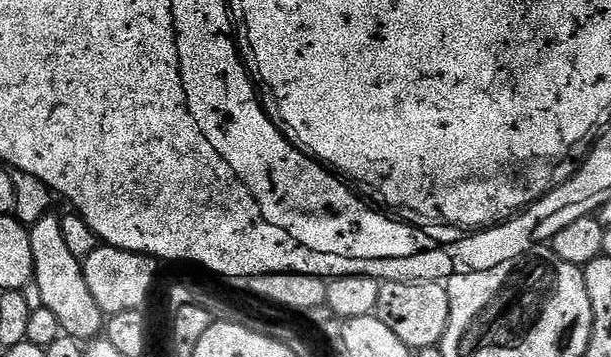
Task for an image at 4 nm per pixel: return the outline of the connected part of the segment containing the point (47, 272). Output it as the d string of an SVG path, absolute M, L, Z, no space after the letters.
M48 213L29 227L29 245L33 245L33 265L35 277L34 290L39 290L38 302L49 309L61 325L64 335L72 335L80 341L94 341L104 334L105 316L93 301L89 285L85 285L81 260L69 250L65 235L61 233L61 218L58 214Z

